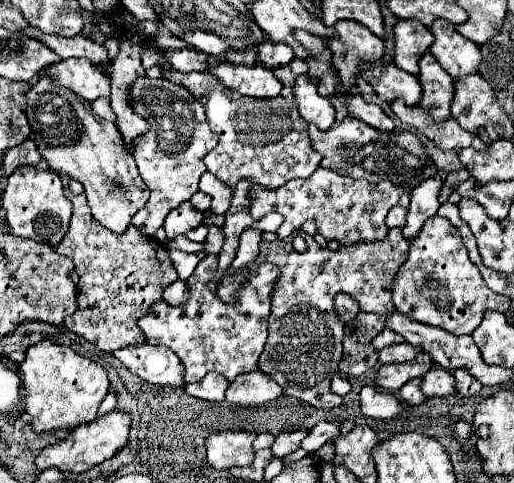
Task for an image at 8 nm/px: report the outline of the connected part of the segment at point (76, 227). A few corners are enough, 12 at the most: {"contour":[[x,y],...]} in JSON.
{"contour":[[86,194],[56,252],[74,260],[64,326],[104,352],[178,280],[168,248],[106,230]]}

